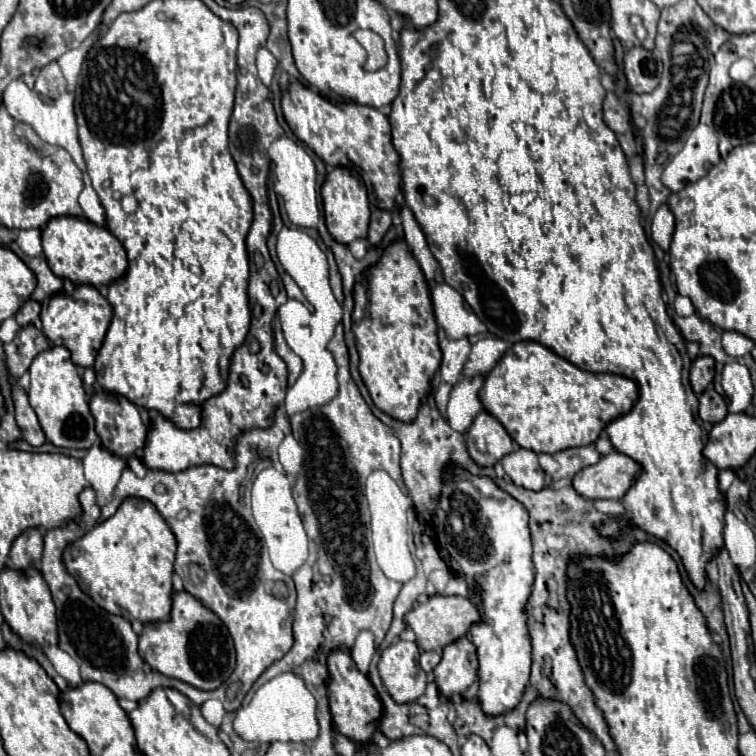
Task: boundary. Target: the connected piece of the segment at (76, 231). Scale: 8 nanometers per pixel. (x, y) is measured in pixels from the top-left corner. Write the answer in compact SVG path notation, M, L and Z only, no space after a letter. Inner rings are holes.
M78 216L50 218L42 228L42 250L46 262L50 264L50 270L74 284L108 286L112 280L124 276L128 268L126 250L122 248L118 238L106 228Z

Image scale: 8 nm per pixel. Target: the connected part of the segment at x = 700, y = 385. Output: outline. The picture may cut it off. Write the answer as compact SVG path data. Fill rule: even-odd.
M698 356L692 362L692 370L690 370L692 390L696 394L704 392L704 388L712 382L712 378L714 378L714 358L710 358L710 356Z

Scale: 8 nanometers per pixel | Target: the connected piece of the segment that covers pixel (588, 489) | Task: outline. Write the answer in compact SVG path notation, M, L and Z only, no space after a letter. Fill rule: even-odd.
M614 452L602 456L598 464L584 468L572 480L574 490L590 500L622 498L634 480L640 476L642 466L626 454Z

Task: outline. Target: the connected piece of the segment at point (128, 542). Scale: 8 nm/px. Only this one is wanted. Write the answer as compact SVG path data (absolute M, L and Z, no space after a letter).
M124 498L116 514L96 524L64 550L64 566L100 608L126 620L166 620L172 606L172 572L176 538L154 504Z

